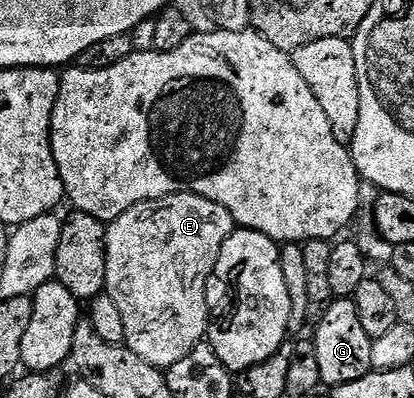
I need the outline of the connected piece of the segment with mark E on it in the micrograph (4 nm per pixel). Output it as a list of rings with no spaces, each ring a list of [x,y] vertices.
[[[183,191],[134,205],[134,209],[107,224],[106,230],[108,256],[104,285],[106,294],[118,305],[118,313],[122,313],[122,325],[126,328],[124,343],[138,353],[142,361],[161,369],[174,365],[174,361],[182,361],[186,353],[205,342],[208,334],[208,278],[213,278],[226,237],[237,230],[234,217],[230,217],[222,205]]]

